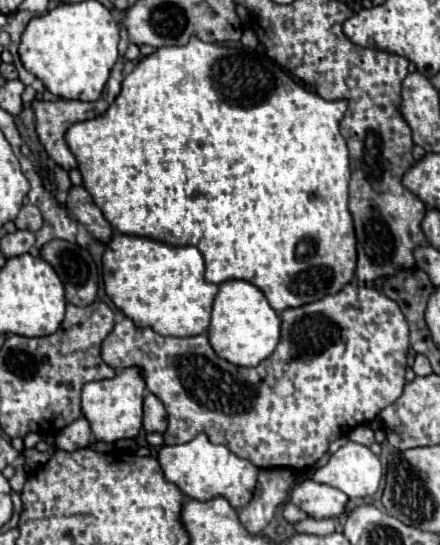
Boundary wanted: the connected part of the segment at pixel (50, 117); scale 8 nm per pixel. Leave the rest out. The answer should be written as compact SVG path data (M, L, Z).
M121 33L121 39L119 39L119 61L117 65L111 69L111 77L109 81L105 83L105 89L103 89L103 95L99 101L93 101L93 103L83 103L83 101L67 101L67 99L57 99L57 101L33 101L33 111L35 111L35 131L37 131L37 137L41 141L41 145L45 147L47 155L57 163L61 165L65 171L77 167L77 161L73 157L73 153L69 151L67 143L65 143L65 131L77 123L77 121L87 121L87 119L93 119L93 117L99 117L105 113L105 109L115 101L115 97L119 95L121 91L121 81L123 81L123 61L125 61L125 51L129 47L129 37L125 37L125 33Z

